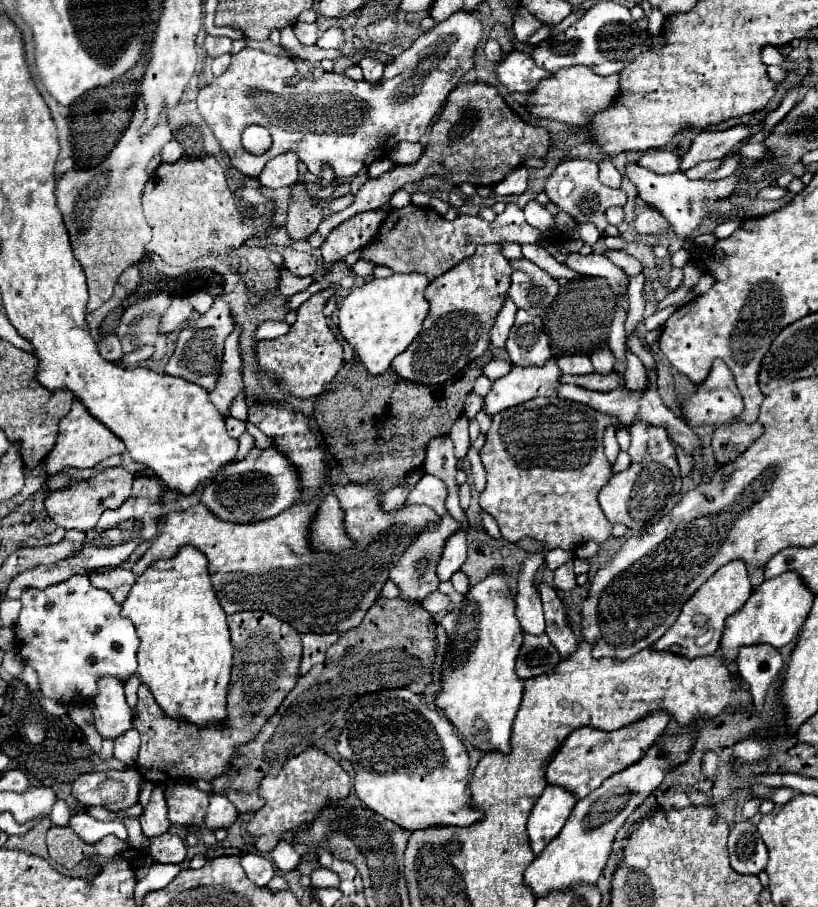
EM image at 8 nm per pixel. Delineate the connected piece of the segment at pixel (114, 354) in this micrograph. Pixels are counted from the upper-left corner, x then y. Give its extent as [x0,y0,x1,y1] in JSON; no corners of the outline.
[98,335,122,363]

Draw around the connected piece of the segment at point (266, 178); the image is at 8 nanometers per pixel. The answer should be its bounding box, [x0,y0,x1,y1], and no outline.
[258,151,298,189]

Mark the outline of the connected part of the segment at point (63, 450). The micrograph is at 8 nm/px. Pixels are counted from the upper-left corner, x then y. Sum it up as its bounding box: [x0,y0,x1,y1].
[44,401,126,477]

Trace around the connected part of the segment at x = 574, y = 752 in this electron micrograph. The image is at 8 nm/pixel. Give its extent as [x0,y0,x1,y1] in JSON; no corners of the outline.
[546,711,672,799]

